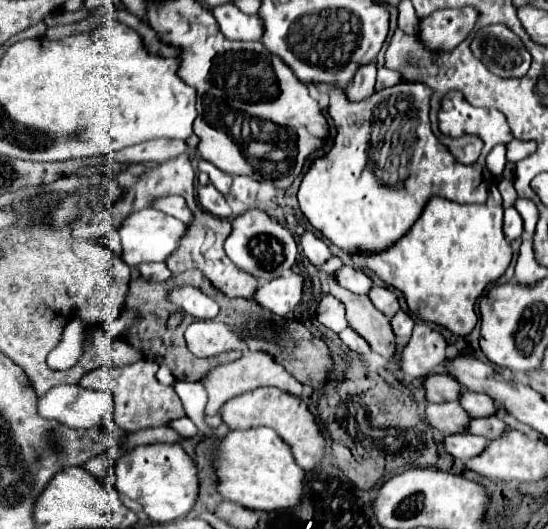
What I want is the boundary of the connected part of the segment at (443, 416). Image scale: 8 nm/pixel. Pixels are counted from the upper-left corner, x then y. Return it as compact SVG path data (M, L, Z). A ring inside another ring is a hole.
M444 402L444 404L428 404L426 406L426 422L448 434L464 432L466 424L470 422L470 416L464 412L464 408L458 402Z

